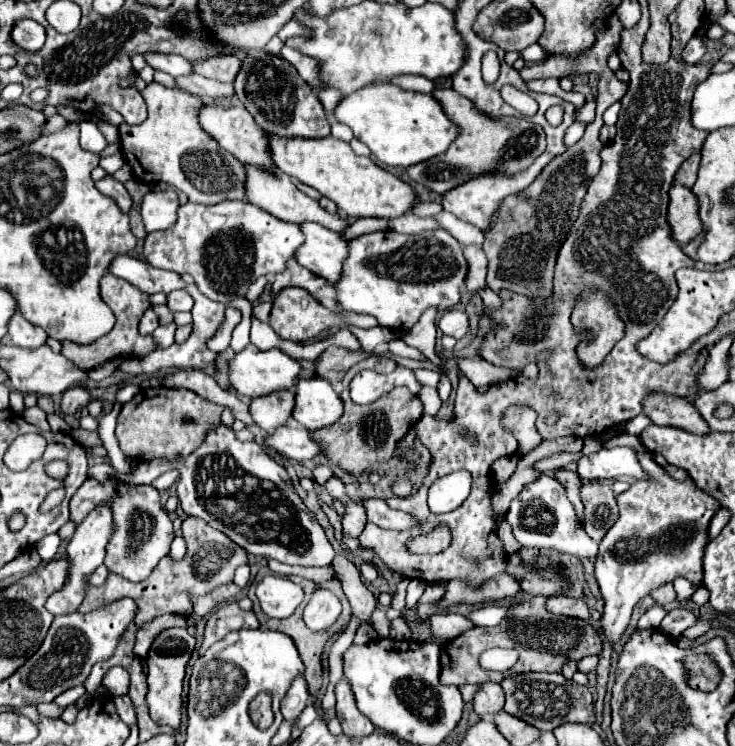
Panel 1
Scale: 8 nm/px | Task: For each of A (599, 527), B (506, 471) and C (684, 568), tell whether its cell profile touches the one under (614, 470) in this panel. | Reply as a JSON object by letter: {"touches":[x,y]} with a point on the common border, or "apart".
{"A":{"touches":[598,480]},"B":"apart","C":{"touches":[641,468]}}

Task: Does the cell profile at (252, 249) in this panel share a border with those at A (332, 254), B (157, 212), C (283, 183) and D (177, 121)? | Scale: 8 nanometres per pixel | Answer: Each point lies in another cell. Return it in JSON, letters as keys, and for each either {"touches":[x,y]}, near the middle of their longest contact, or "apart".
{"A":{"touches":[302,243]},"B":{"touches":[170,227]},"C":{"touches":[270,213]},"D":{"touches":[215,203]}}

